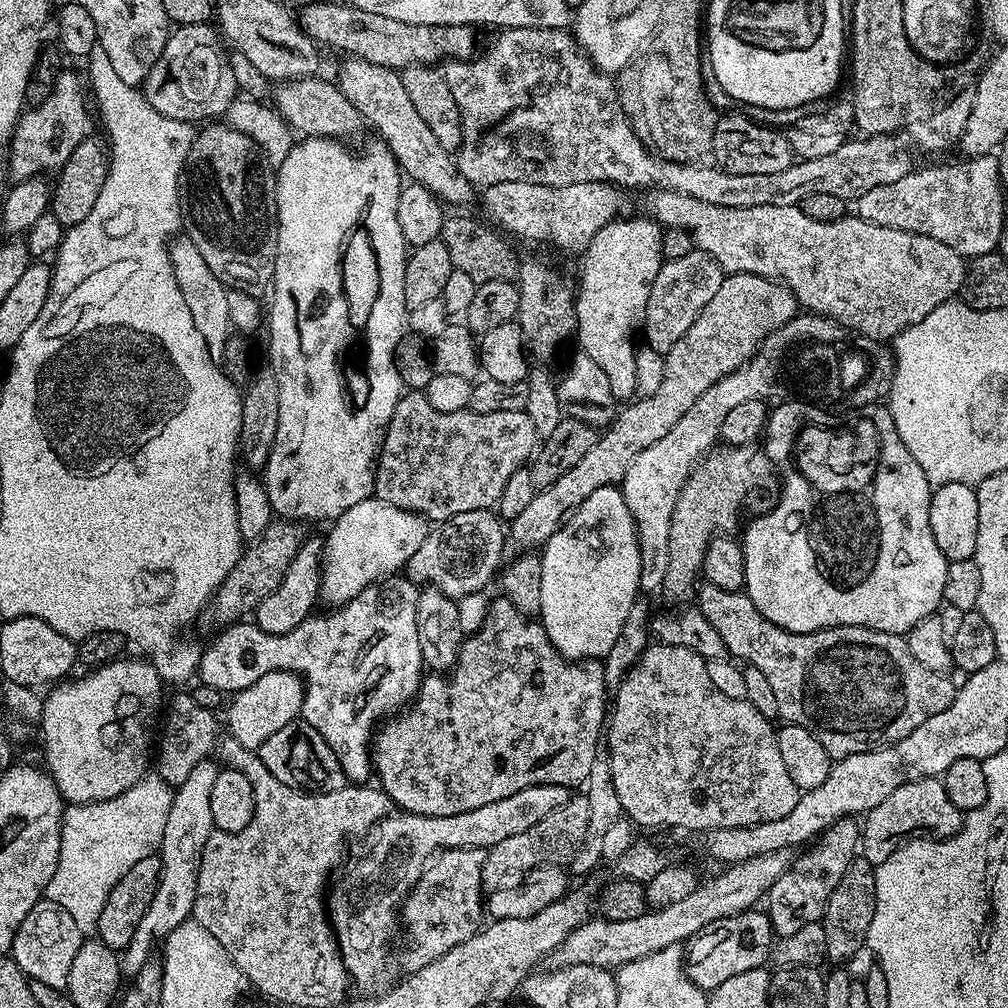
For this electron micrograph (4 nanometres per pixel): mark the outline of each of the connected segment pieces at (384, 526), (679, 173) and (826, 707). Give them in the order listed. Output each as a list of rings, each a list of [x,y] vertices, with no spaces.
[[[377,498],[350,506],[346,514],[331,521],[328,536],[323,537],[324,554],[320,557],[320,594],[325,605],[350,602],[370,584],[399,573],[414,558],[418,546],[428,537],[430,524],[417,512],[400,509]]]
[[[505,28],[497,31],[495,36],[496,41],[484,53],[481,51],[466,60],[449,60],[442,68],[446,78],[446,86],[450,86],[450,94],[454,94],[454,102],[458,102],[460,125],[464,131],[464,137],[460,139],[460,146],[454,159],[458,170],[474,186],[487,186],[498,182],[534,182],[542,186],[570,186],[574,182],[605,180],[607,184],[615,184],[625,190],[631,190],[631,188],[652,188],[651,190],[665,188],[682,194],[690,194],[694,198],[710,202],[714,206],[749,208],[750,206],[799,206],[806,198],[810,198],[810,194],[835,194],[846,202],[855,202],[862,194],[866,194],[866,190],[874,190],[874,186],[886,186],[890,182],[898,182],[898,178],[906,178],[906,174],[910,174],[914,170],[914,163],[912,164],[913,149],[903,139],[900,141],[901,137],[896,134],[864,136],[859,138],[860,140],[848,138],[845,139],[842,146],[838,146],[838,150],[834,150],[834,154],[825,154],[822,158],[800,160],[786,166],[786,170],[778,170],[774,174],[730,174],[719,166],[704,168],[708,166],[679,164],[678,162],[663,160],[647,144],[643,144],[638,138],[638,134],[632,129],[632,123],[628,121],[620,105],[620,95],[616,92],[616,80],[609,73],[600,71],[593,64],[591,58],[580,50],[575,35],[571,31],[563,28]]]
[[[704,582],[699,585],[699,596],[699,610],[718,634],[722,634],[729,657],[766,674],[778,701],[779,719],[785,724],[797,724],[810,730],[833,761],[898,742],[906,738],[910,730],[918,730],[926,718],[942,714],[942,710],[954,702],[957,685],[951,684],[943,672],[926,670],[926,666],[910,654],[910,646],[903,635],[845,624],[820,628],[816,632],[791,632],[763,616],[743,590],[731,592]]]

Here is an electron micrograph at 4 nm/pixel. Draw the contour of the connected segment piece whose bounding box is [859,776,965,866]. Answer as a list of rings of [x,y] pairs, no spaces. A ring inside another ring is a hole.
[[[931,776],[918,782],[906,782],[906,786],[898,786],[898,790],[890,794],[890,798],[878,802],[878,806],[874,806],[874,810],[870,810],[863,817],[862,827],[859,829],[859,851],[863,859],[869,860],[875,866],[886,862],[886,858],[890,858],[894,850],[898,850],[910,840],[944,840],[947,836],[953,836],[963,826],[964,817],[965,813],[960,812],[958,806],[950,802],[950,798],[946,798],[943,779]]]

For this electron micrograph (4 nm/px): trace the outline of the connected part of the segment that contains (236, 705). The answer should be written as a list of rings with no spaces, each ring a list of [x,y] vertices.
[[[271,672],[270,674],[262,674],[262,678],[258,678],[258,682],[254,682],[240,692],[235,693],[231,697],[232,702],[230,700],[227,703],[228,728],[226,724],[226,732],[229,732],[240,743],[239,747],[241,749],[260,749],[262,742],[266,742],[266,738],[270,738],[270,734],[274,734],[277,730],[282,730],[282,726],[286,726],[286,722],[295,720],[300,716],[300,707],[304,701],[304,685],[304,681],[295,672]]]

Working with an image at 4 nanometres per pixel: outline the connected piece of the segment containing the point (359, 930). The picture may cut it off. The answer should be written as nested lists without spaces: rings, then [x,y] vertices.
[[[535,784],[518,790],[518,794],[510,794],[510,798],[498,798],[498,802],[472,808],[466,814],[419,816],[396,810],[384,816],[367,833],[368,849],[353,862],[348,877],[337,886],[336,892],[329,891],[326,896],[326,911],[351,983],[364,984],[368,979],[383,978],[388,964],[382,953],[372,956],[372,943],[395,934],[404,900],[420,880],[429,858],[445,848],[490,849],[514,834],[522,834],[522,830],[530,830],[546,814],[554,814],[569,795],[569,789],[562,784]]]

